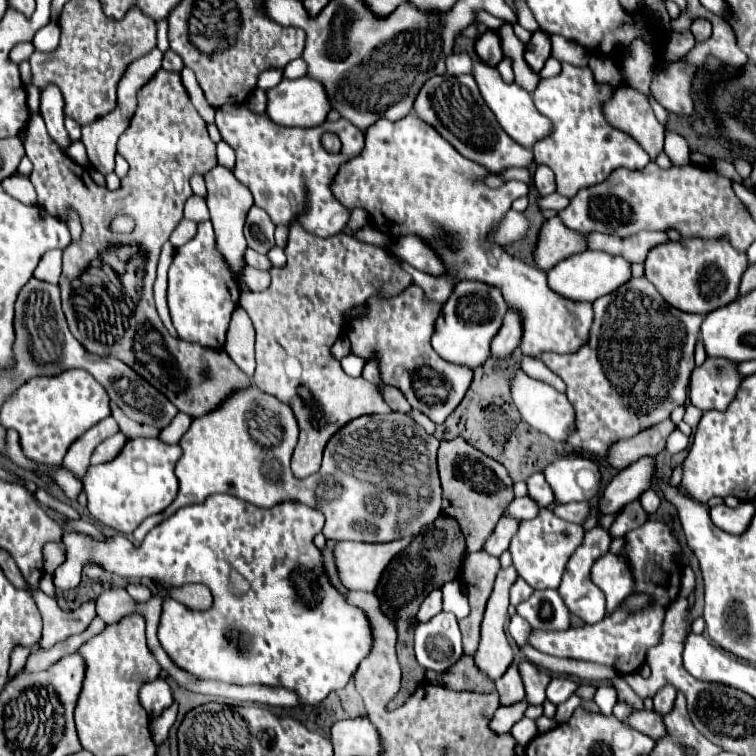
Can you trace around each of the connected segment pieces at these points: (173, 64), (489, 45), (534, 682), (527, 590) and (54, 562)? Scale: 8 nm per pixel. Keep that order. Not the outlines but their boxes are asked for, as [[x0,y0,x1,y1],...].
[[162,50,184,72],[476,30,504,66],[520,660,550,704],[510,578,534,606],[43,542,64,575]]

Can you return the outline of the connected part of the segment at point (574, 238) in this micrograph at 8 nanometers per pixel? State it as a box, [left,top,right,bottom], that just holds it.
[534,216,586,272]

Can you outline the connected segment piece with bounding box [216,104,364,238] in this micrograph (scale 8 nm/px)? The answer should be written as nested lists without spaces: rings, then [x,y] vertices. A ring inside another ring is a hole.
[[[226,104],[216,108],[216,126],[222,140],[236,150],[234,176],[250,188],[254,204],[264,208],[274,224],[290,224],[300,220],[302,226],[320,236],[328,238],[340,234],[350,220],[350,210],[344,208],[332,194],[332,180],[346,160],[358,156],[364,148],[364,132],[344,118],[336,122],[322,122],[314,128],[292,128],[278,126],[266,114],[256,114],[248,104],[234,106]],[[324,132],[336,132],[342,140],[342,150],[330,154],[322,148],[320,136]]]

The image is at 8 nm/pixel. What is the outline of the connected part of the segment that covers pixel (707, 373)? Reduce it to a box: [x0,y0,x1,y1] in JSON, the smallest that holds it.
[690,356,742,410]

